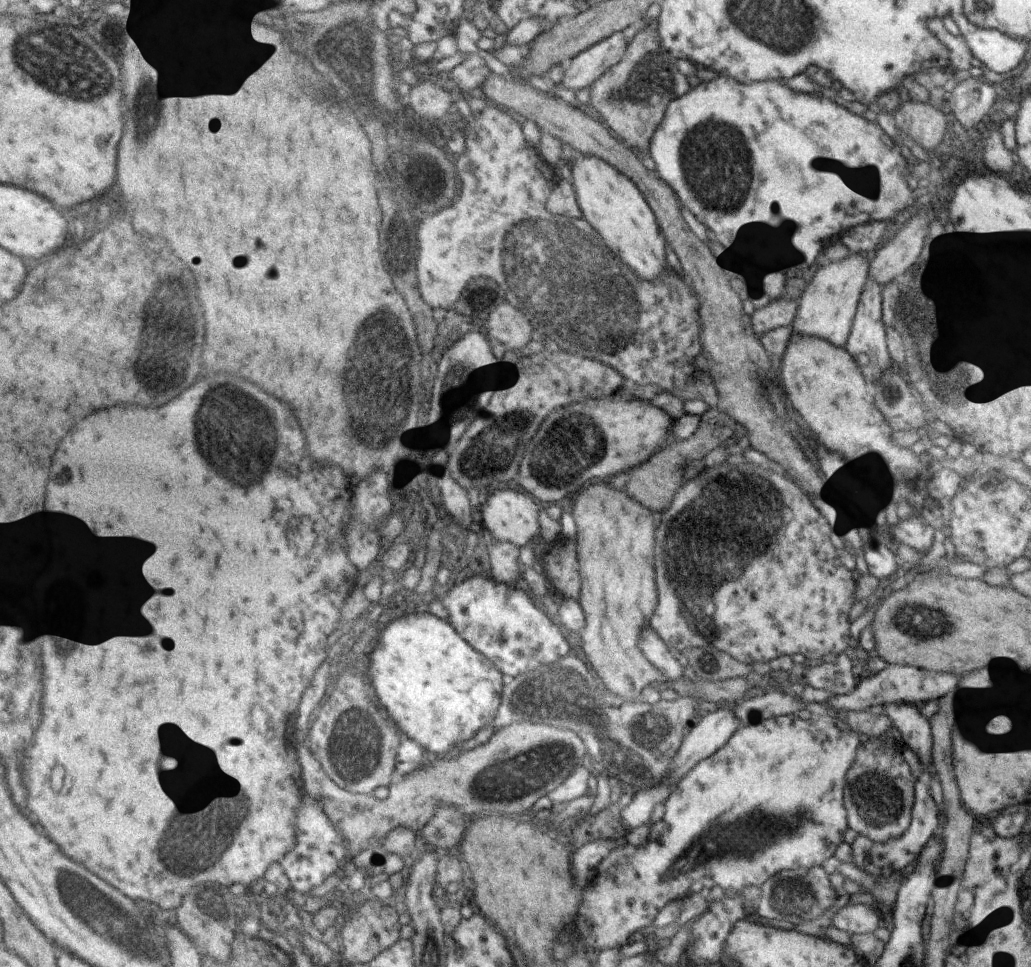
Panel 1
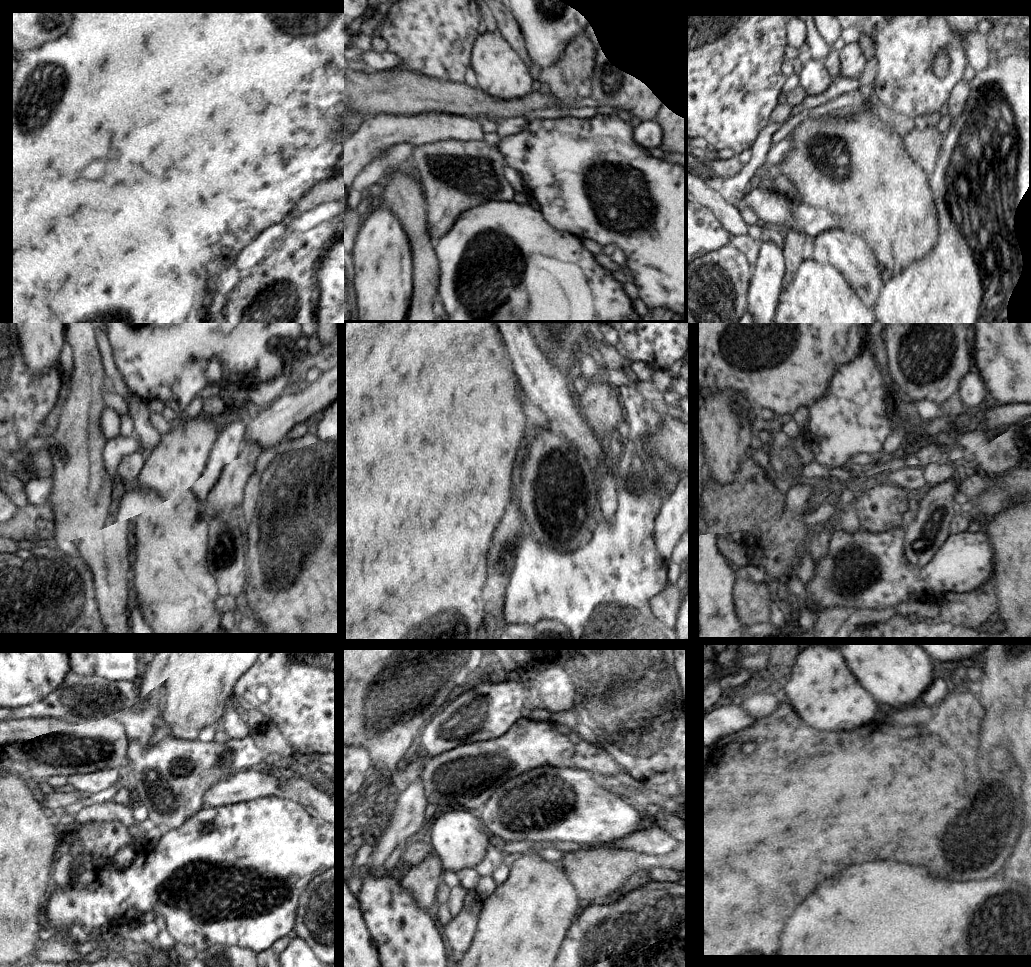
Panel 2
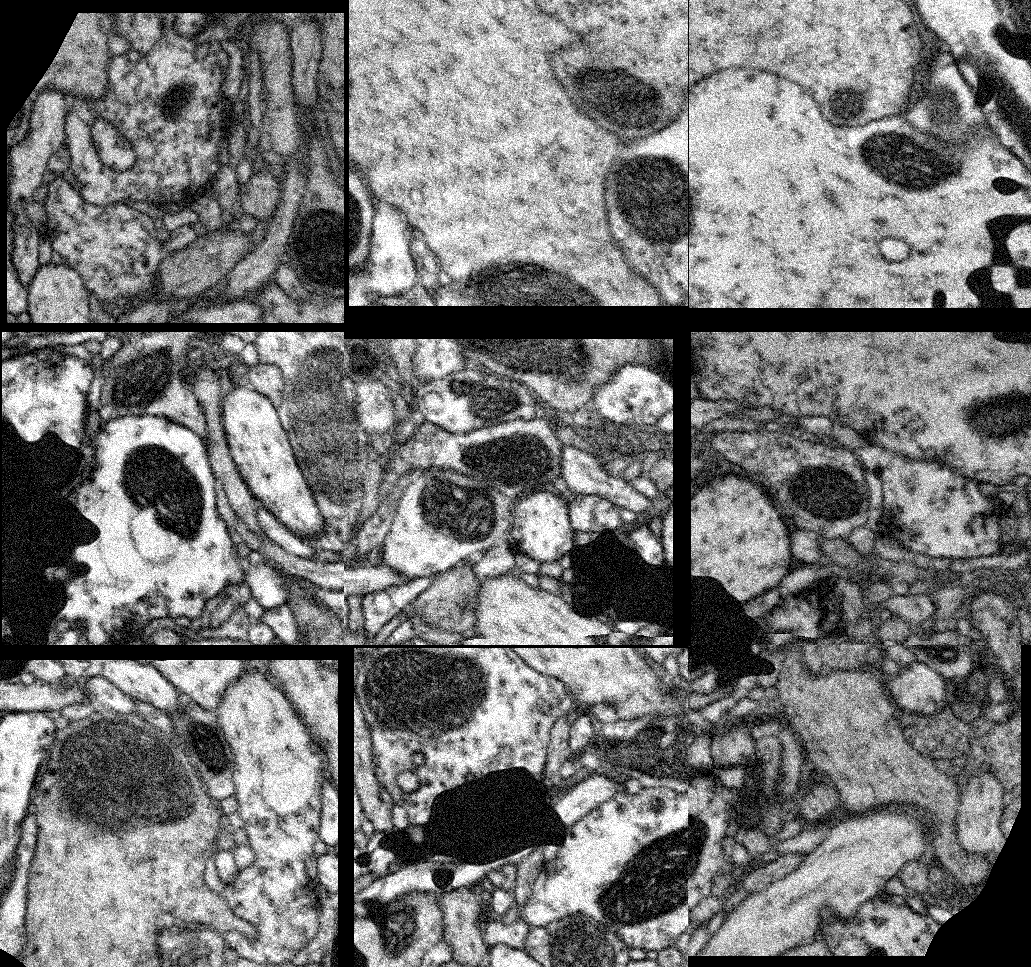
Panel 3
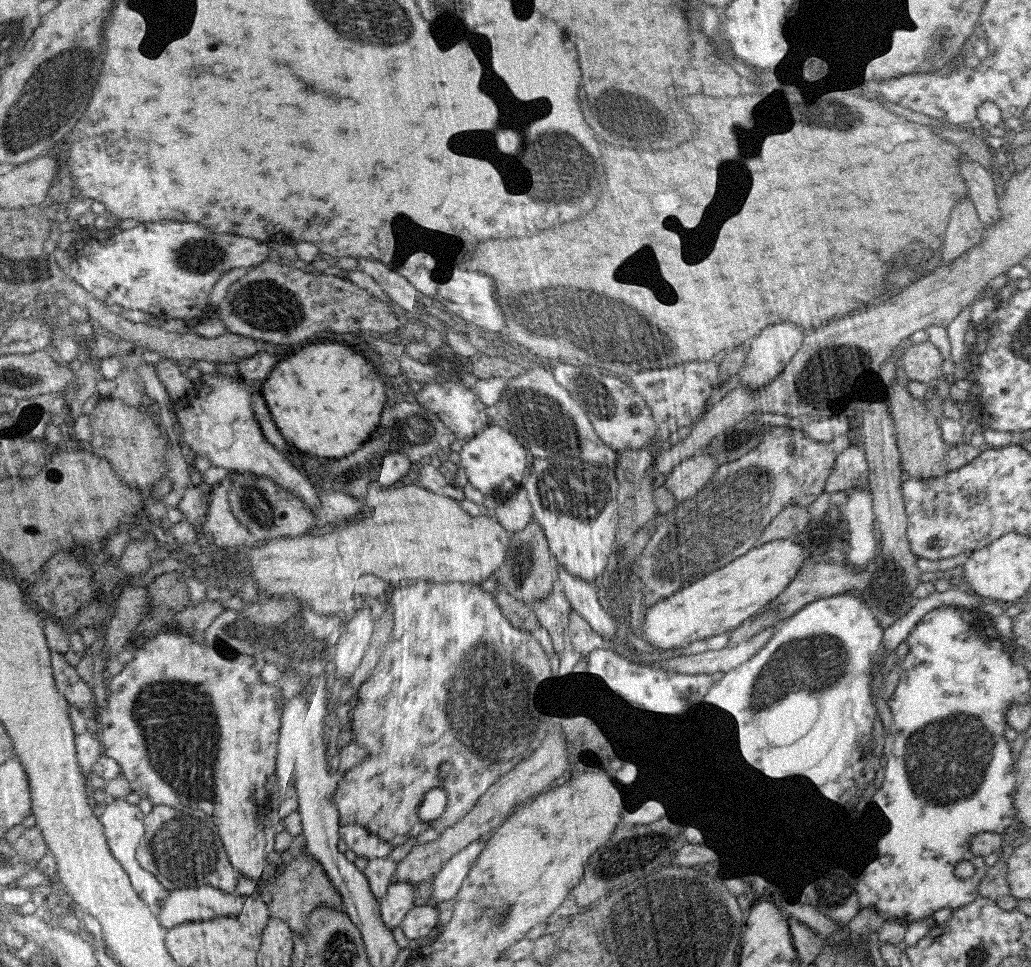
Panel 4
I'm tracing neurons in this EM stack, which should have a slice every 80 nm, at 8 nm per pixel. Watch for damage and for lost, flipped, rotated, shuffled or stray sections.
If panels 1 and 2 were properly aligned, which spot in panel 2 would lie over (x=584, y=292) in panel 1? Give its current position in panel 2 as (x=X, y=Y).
(x=636, y=699)

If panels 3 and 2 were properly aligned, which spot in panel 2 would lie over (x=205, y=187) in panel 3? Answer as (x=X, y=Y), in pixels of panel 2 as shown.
(x=638, y=362)

